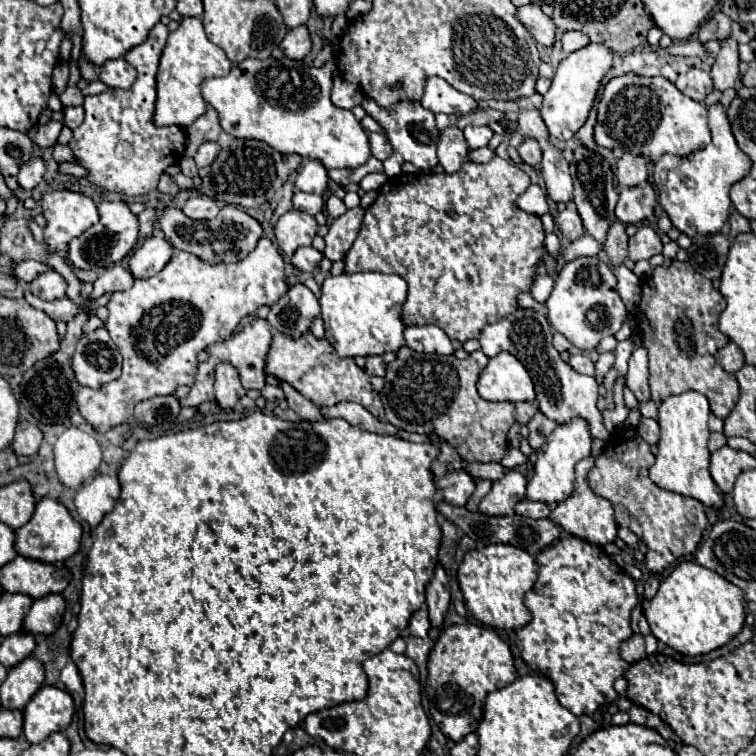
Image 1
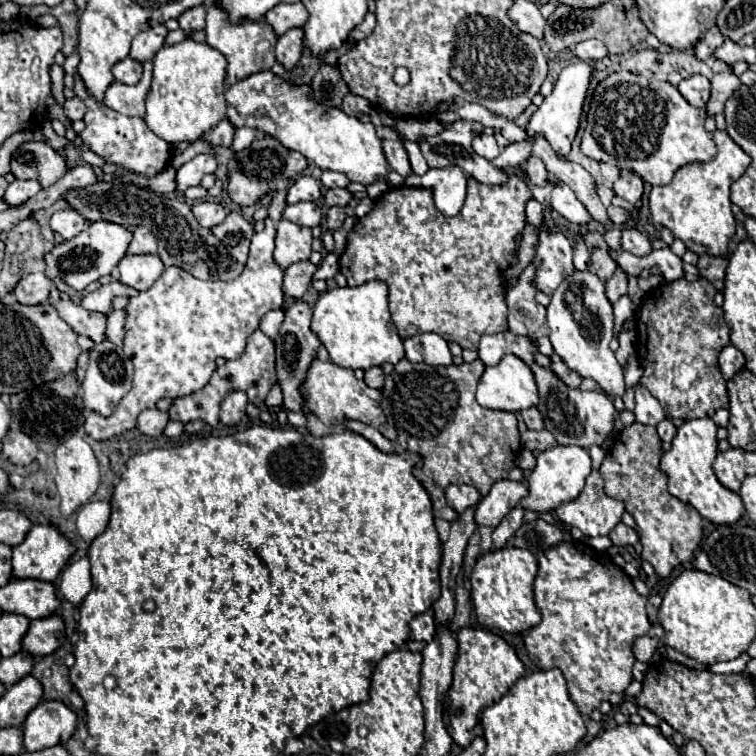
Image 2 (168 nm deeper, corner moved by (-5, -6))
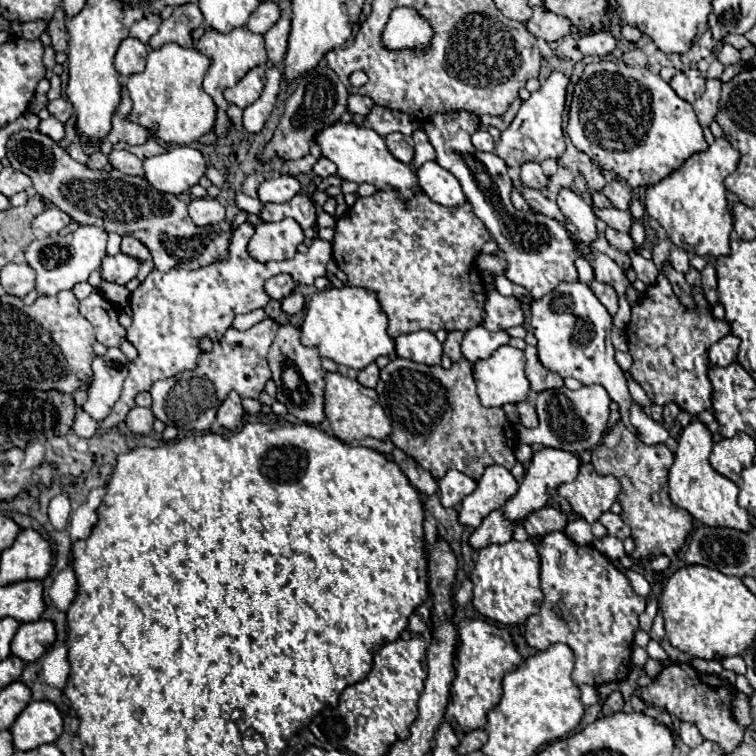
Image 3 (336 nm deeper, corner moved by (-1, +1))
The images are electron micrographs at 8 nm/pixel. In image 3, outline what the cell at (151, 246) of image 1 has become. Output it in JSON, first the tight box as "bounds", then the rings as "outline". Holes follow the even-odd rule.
{"bounds":[101,254,141,284],"outline":[[[127,254],[105,256],[101,264],[101,278],[107,282],[115,282],[115,284],[127,284],[131,278],[137,276],[139,266],[141,262]]]}

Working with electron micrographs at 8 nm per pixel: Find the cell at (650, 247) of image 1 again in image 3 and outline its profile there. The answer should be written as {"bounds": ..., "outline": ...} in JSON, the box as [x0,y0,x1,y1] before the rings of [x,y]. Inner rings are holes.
{"bounds":[603,228,635,252],"outline":[[[607,228],[607,230],[603,232],[603,236],[607,238],[607,242],[609,242],[613,248],[617,248],[617,250],[621,250],[621,252],[631,252],[633,246],[635,246],[629,234],[617,232],[617,230],[613,230],[613,228]]]}

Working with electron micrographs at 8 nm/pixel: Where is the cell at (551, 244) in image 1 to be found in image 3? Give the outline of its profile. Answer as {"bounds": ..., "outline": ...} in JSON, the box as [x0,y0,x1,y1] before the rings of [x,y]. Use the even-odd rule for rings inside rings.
{"bounds":[425,112,577,300],"outline":[[[449,112],[435,114],[425,122],[425,132],[437,152],[437,162],[449,170],[461,184],[467,202],[471,204],[475,216],[487,226],[491,238],[497,242],[497,256],[507,262],[505,276],[523,286],[535,300],[549,294],[561,282],[577,280],[575,250],[565,226],[535,210],[515,210],[511,204],[511,178],[507,174],[507,164],[497,154],[487,154],[471,144],[471,134],[479,128],[479,118],[471,112]]]}

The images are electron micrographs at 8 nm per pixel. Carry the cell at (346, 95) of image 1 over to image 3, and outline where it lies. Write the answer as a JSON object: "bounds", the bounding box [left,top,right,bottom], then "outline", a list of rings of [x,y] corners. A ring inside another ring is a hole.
{"bounds":[349,94,373,116],"outline":[[[351,94],[349,96],[349,112],[351,114],[367,116],[371,108],[373,108],[373,100],[369,100],[367,96],[359,96],[359,94]]]}

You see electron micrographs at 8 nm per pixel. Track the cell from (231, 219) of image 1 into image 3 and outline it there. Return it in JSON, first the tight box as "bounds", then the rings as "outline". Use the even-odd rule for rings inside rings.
{"bounds":[7,130,233,272],"outline":[[[39,130],[13,134],[7,142],[7,158],[15,170],[31,178],[39,196],[53,202],[79,224],[95,224],[105,228],[105,232],[141,240],[149,248],[155,268],[161,272],[169,272],[175,266],[193,270],[227,258],[233,234],[231,222],[223,220],[213,226],[195,226],[183,200],[157,192],[145,178],[129,176],[119,170],[91,170],[75,162],[55,140]]]}

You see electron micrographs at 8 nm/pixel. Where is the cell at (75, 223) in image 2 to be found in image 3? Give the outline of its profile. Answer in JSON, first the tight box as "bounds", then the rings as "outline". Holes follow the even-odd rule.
{"bounds":[33,206,71,234],"outline":[[[51,206],[51,208],[47,208],[45,212],[41,212],[33,218],[33,228],[41,228],[47,234],[55,234],[61,228],[65,228],[69,222],[71,222],[69,214],[65,214],[57,206]]]}

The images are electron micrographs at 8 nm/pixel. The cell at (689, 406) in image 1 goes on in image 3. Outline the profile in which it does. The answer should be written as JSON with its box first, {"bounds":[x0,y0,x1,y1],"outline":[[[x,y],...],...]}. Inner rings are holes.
{"bounds":[669,420,751,532],"outline":[[[693,420],[687,428],[683,428],[681,438],[677,442],[675,452],[675,464],[669,472],[669,496],[673,504],[679,508],[685,508],[693,518],[703,522],[705,526],[721,526],[721,528],[733,528],[741,532],[749,532],[751,520],[749,514],[737,504],[739,488],[729,478],[715,472],[709,464],[713,438],[705,424]]]}

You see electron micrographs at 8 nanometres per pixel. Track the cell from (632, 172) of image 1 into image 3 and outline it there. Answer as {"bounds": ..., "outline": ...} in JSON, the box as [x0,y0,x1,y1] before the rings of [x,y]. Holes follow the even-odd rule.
{"bounds":[601,180,631,210],"outline":[[[613,180],[613,182],[609,182],[601,192],[611,200],[611,204],[613,204],[617,210],[629,210],[631,190],[629,190],[627,184],[623,184],[623,182],[619,182],[619,180]]]}

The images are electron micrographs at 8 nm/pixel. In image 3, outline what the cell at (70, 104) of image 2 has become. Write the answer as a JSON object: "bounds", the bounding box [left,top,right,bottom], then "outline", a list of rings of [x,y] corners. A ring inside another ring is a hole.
{"bounds":[47,98,73,122],"outline":[[[57,98],[53,102],[47,104],[47,110],[51,116],[55,116],[59,122],[67,122],[71,116],[73,116],[73,106],[65,100],[65,98]]]}

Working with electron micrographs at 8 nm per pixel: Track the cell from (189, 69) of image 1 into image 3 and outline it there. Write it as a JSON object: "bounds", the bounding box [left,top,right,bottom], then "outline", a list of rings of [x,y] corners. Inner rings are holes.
{"bounds":[125,44,217,144],"outline":[[[165,44],[159,50],[151,50],[147,56],[147,68],[141,74],[127,76],[125,80],[125,88],[133,102],[127,120],[141,124],[165,144],[191,144],[203,134],[209,134],[217,116],[211,96],[201,88],[209,66],[211,60],[195,48]]]}

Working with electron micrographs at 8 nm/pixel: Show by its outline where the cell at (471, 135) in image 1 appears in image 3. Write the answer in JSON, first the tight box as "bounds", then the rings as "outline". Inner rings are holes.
{"bounds":[471,128,493,152],"outline":[[[479,128],[473,136],[471,136],[471,142],[473,142],[473,146],[477,148],[477,150],[481,150],[481,152],[493,152],[493,138],[491,138],[491,134],[487,132],[487,130],[483,130],[483,128]]]}

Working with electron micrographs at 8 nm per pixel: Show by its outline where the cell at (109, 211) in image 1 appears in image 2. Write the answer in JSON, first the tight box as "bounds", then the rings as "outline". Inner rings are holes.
{"bounds":[45,221,133,291],"outline":[[[93,221],[89,227],[77,235],[71,241],[65,241],[61,245],[55,245],[47,255],[45,255],[45,275],[53,281],[61,277],[69,287],[83,291],[89,283],[111,275],[111,271],[117,267],[117,263],[125,257],[127,247],[133,239],[133,233],[119,223],[109,223],[109,221]]]}

